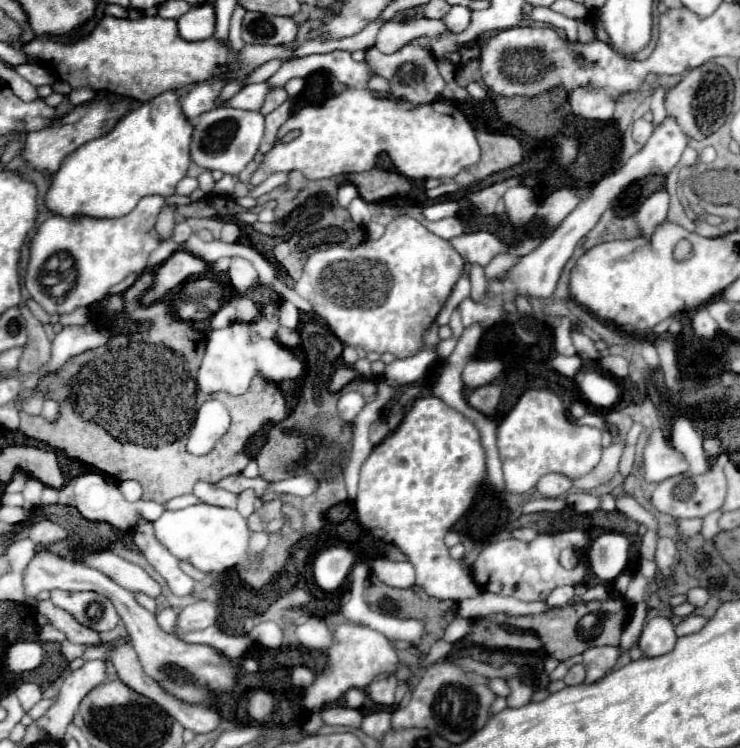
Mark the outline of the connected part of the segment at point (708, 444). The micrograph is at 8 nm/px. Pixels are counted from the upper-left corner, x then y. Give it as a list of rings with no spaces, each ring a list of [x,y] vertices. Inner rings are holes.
[[[705,437],[705,443],[703,443],[703,449],[709,457],[717,457],[719,453],[723,453],[721,449],[721,441],[717,437]]]

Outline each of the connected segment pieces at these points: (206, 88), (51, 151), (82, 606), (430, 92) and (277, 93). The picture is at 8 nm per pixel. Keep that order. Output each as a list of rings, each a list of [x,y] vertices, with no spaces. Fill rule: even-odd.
[[[227,77],[225,79],[219,79],[219,81],[211,81],[211,83],[199,83],[195,85],[187,97],[181,101],[181,107],[183,107],[183,115],[193,121],[195,117],[199,117],[201,113],[209,111],[215,107],[215,99],[219,97],[223,85],[227,83]]]
[[[103,95],[103,99],[99,103],[93,103],[89,107],[77,107],[71,113],[67,113],[61,125],[55,123],[55,125],[47,127],[47,129],[43,129],[39,133],[29,133],[27,139],[25,139],[25,143],[23,143],[23,149],[21,149],[21,157],[23,157],[25,167],[35,169],[35,171],[39,171],[43,175],[55,173],[59,169],[59,165],[63,163],[63,159],[71,151],[75,151],[83,143],[87,143],[87,141],[91,141],[91,139],[107,133],[109,129],[113,129],[113,125],[123,117],[125,109],[127,109],[127,103],[123,103],[123,101],[115,101],[113,103],[113,101],[109,101]]]
[[[53,589],[51,601],[57,607],[69,611],[81,625],[91,627],[95,631],[111,631],[119,623],[119,615],[113,603],[107,597],[93,591],[71,593],[71,591]]]
[[[375,47],[367,49],[367,63],[373,71],[373,75],[381,75],[383,79],[389,81],[389,93],[387,97],[389,99],[395,99],[395,101],[403,101],[403,103],[413,103],[413,105],[425,105],[425,103],[431,103],[439,97],[439,93],[443,91],[445,87],[445,81],[441,79],[439,71],[437,71],[437,61],[435,57],[421,49],[421,47],[403,47],[391,55],[385,55],[385,53],[379,53]]]
[[[273,89],[273,91],[269,91],[269,95],[267,95],[267,99],[265,99],[265,103],[263,103],[263,107],[261,107],[261,113],[263,115],[269,115],[271,111],[275,111],[279,105],[283,105],[287,101],[287,93],[285,93],[285,89]]]

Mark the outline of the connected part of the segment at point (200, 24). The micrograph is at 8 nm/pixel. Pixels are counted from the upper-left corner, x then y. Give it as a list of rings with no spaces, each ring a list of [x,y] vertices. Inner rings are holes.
[[[193,5],[183,17],[177,19],[177,27],[183,39],[187,41],[203,41],[215,33],[215,7]]]

